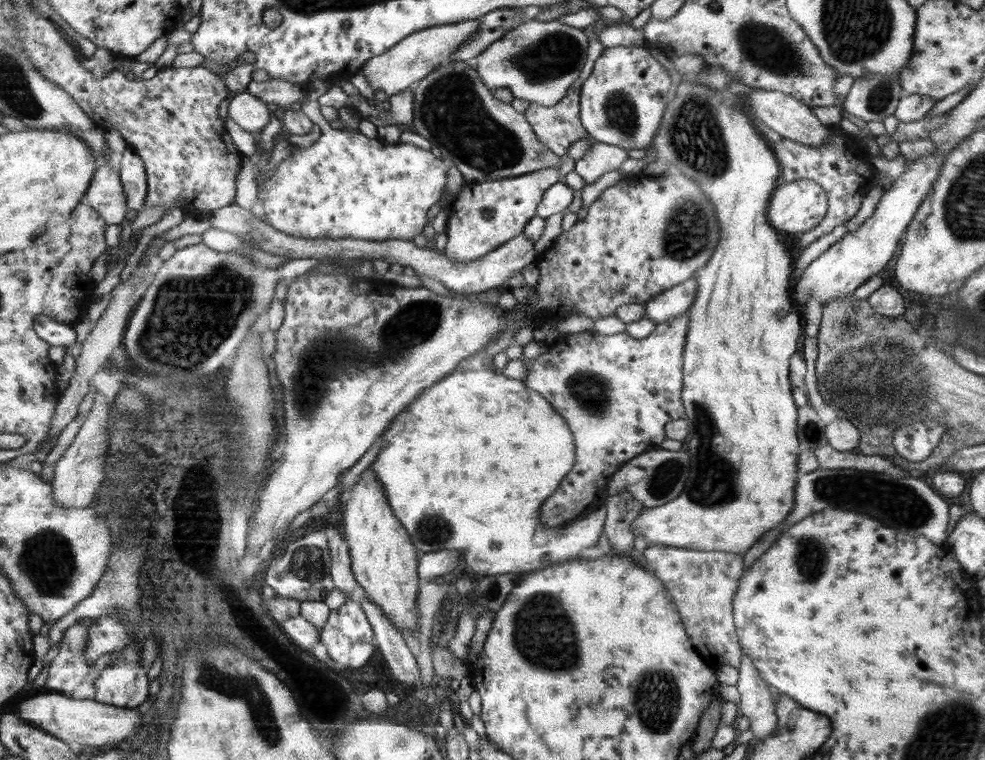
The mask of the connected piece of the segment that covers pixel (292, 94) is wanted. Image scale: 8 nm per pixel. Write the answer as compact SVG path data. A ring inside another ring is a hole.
M268 80L267 82L250 82L246 88L248 94L254 98L260 98L267 106L288 106L296 104L304 99L305 92L300 90L300 86L294 86L286 80Z

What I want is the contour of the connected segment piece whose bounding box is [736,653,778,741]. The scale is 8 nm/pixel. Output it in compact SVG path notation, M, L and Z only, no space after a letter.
M744 653L738 672L736 688L740 692L740 701L737 704L739 713L749 720L749 731L757 741L776 731L776 705L768 684L762 680L754 663Z

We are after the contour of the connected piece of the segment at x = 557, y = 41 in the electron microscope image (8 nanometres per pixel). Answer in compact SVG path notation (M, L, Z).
M556 19L548 22L525 20L487 46L477 56L472 68L490 91L507 88L514 99L548 108L562 101L579 78L587 60L587 50L588 39L582 29L562 24Z

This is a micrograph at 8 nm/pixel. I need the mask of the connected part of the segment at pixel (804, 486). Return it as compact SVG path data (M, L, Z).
M822 469L798 475L798 486L795 490L794 510L780 523L778 528L772 528L763 534L744 554L744 571L758 560L758 557L768 551L778 537L787 529L782 524L796 524L805 516L824 510L840 507L844 510L860 511L874 516L893 529L900 529L908 534L920 533L926 535L932 544L946 545L948 534L948 512L952 511L946 502L946 497L934 492L926 482L916 478L892 478L876 472L858 472L848 469Z

